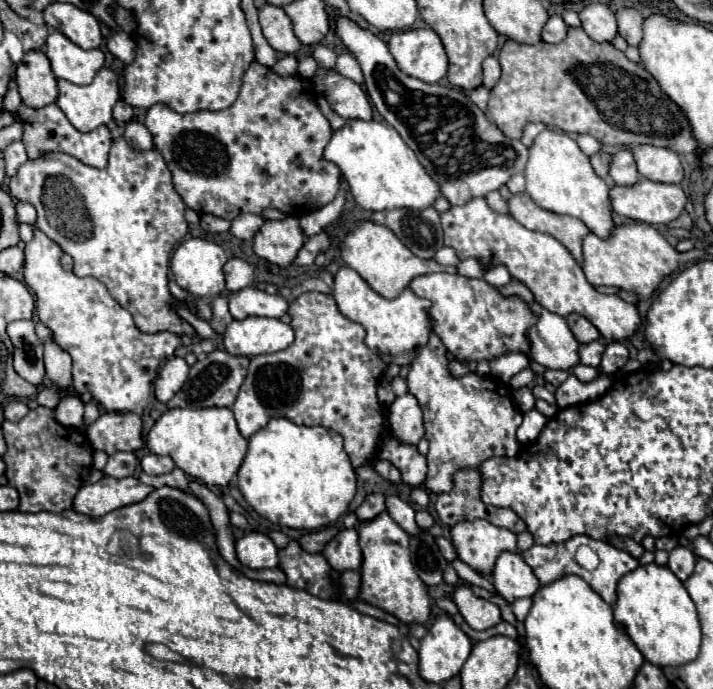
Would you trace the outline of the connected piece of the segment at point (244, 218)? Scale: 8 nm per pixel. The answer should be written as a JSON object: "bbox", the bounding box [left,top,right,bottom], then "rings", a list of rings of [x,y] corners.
{"bbox":[230,214,266,240],"rings":[[[240,214],[240,216],[236,216],[236,218],[232,220],[230,232],[232,232],[236,238],[240,238],[240,240],[252,240],[254,234],[262,228],[264,222],[266,222],[266,220],[264,220],[264,216],[260,216],[260,214]]]}

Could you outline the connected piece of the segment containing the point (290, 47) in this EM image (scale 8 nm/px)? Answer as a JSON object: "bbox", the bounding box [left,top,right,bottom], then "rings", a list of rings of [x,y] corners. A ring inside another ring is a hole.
{"bbox":[258,4,302,54],"rings":[[[266,4],[262,10],[258,10],[258,16],[262,32],[274,50],[284,54],[296,54],[300,50],[302,42],[294,34],[292,20],[286,16],[282,8]]]}

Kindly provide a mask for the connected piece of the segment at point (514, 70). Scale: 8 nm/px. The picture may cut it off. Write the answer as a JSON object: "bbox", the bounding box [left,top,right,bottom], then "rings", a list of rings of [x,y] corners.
{"bbox":[488,28,696,154],"rings":[[[568,28],[570,34],[560,44],[538,42],[536,46],[524,46],[508,40],[500,50],[502,76],[500,82],[490,90],[490,110],[488,118],[506,134],[508,138],[520,140],[526,124],[544,122],[546,126],[556,126],[566,134],[590,134],[602,144],[638,146],[652,144],[664,146],[674,152],[694,154],[696,140],[690,134],[690,126],[680,112],[680,108],[670,102],[670,98],[660,90],[658,82],[648,74],[646,68],[630,62],[624,52],[616,50],[612,44],[598,44],[588,38],[582,28]]]}

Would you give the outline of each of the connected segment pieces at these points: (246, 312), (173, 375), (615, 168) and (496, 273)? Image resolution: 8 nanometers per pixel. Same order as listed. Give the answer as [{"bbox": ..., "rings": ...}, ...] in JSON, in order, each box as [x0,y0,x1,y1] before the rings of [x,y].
[{"bbox":[230,286,288,320],"rings":[[[254,286],[238,290],[230,294],[230,314],[236,320],[244,320],[250,316],[266,316],[266,318],[280,318],[286,314],[288,302],[282,296],[270,296]]]},{"bbox":[154,356,188,402],"rings":[[[172,356],[164,362],[156,382],[154,382],[154,394],[160,402],[168,402],[186,382],[188,378],[188,364],[184,362],[184,358]]]},{"bbox":[610,150,640,186],"rings":[[[620,150],[614,154],[612,166],[610,166],[610,178],[618,186],[634,186],[640,180],[636,160],[630,150]]]},{"bbox":[484,264,510,286],"rings":[[[496,264],[496,266],[490,266],[492,270],[486,270],[484,272],[484,280],[486,282],[490,282],[490,284],[494,284],[494,286],[504,286],[504,284],[508,284],[508,280],[510,280],[510,274],[508,274],[508,270],[502,266],[502,264]]]}]

